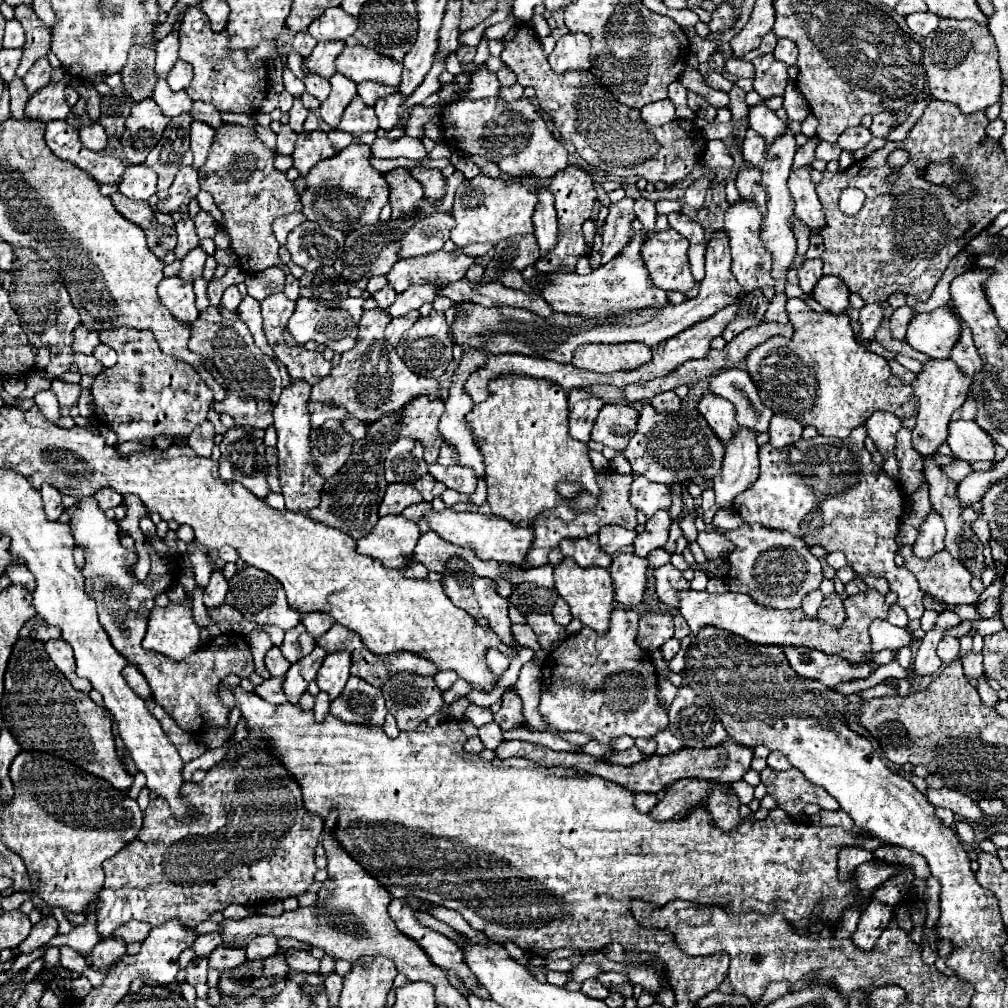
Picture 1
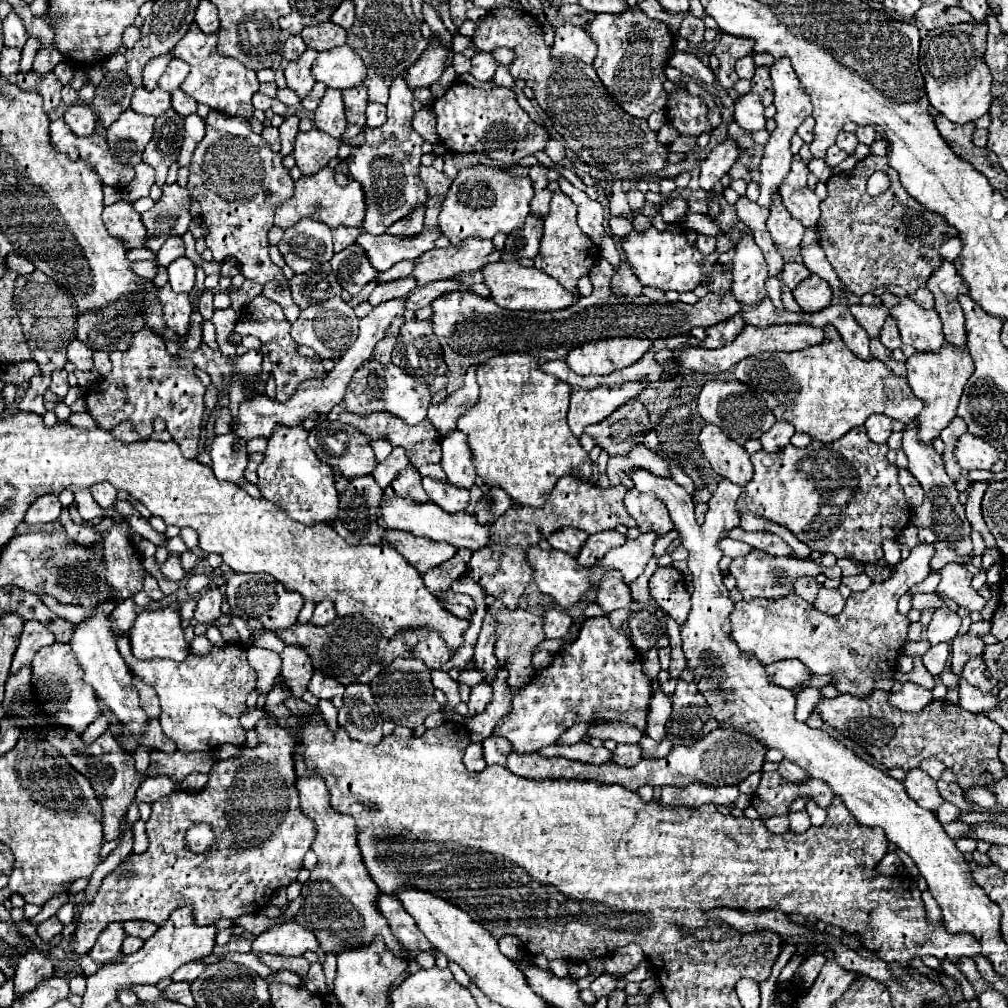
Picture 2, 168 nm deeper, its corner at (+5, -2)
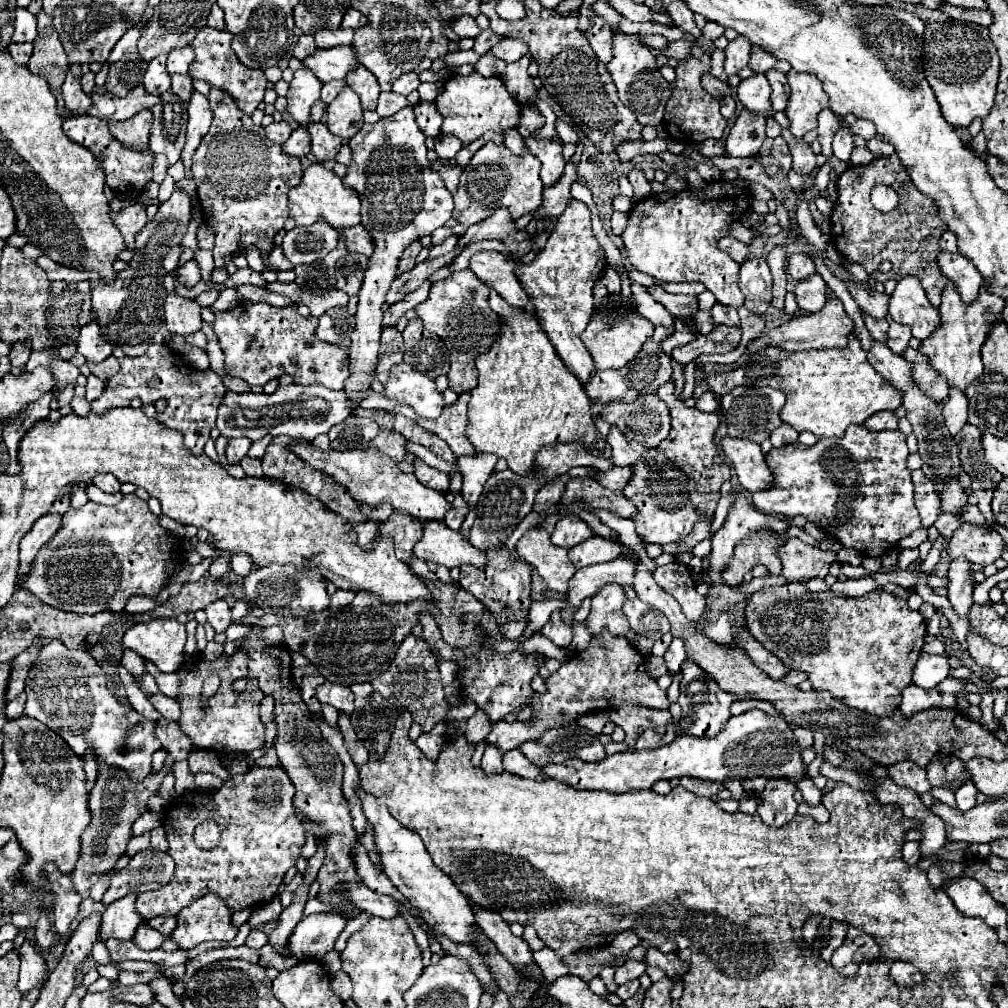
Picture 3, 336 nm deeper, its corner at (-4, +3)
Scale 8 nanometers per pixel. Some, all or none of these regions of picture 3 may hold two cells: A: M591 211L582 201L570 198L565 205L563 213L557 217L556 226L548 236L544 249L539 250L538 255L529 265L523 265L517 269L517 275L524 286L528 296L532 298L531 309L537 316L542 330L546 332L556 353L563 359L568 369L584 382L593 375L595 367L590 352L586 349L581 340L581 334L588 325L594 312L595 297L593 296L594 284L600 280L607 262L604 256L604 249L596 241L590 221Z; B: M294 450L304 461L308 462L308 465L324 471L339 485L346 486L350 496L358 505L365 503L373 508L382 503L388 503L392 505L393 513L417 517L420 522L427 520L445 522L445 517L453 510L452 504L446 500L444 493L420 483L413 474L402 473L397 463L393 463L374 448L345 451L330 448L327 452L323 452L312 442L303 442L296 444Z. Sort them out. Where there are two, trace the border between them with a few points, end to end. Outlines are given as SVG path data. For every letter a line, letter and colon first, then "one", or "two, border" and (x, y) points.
A: one
B: one

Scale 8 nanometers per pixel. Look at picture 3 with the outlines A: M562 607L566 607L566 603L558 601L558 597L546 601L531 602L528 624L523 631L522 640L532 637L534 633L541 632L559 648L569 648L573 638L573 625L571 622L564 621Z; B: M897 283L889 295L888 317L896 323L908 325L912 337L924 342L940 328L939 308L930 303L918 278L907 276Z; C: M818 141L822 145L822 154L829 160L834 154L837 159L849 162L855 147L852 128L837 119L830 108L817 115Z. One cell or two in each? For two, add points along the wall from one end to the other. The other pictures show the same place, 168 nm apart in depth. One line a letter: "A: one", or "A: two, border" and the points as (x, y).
A: two, border (560, 610), (558, 608), (555, 609), (549, 615), (549, 619), (541, 627), (541, 631)
B: one
C: two, border (842, 123), (836, 129), (831, 140), (830, 145), (833, 153)

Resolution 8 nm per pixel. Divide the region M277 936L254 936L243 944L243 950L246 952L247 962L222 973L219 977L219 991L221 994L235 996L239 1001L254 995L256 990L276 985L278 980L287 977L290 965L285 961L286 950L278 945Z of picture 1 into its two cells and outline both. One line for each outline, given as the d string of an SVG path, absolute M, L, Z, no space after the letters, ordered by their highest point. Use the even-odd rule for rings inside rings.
M254 936L243 944L243 950L246 952L247 961L261 960L271 956L278 950L277 936Z
M278 947L271 956L261 960L244 962L222 973L219 977L221 994L235 996L239 1001L254 995L256 990L276 985L278 980L287 977L290 965L285 961L286 950Z

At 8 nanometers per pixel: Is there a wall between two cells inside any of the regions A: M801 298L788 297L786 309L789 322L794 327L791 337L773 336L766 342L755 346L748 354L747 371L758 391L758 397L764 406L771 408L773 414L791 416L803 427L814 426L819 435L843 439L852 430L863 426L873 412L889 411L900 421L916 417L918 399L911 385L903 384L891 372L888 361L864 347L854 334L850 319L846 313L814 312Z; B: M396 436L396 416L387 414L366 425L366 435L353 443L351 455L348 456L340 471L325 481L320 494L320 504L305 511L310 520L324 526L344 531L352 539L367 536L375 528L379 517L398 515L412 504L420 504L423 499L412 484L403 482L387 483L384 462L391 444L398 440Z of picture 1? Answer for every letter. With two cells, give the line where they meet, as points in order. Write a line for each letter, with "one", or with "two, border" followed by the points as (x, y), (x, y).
A: one
B: two, border (388, 483), (377, 509), (379, 516)

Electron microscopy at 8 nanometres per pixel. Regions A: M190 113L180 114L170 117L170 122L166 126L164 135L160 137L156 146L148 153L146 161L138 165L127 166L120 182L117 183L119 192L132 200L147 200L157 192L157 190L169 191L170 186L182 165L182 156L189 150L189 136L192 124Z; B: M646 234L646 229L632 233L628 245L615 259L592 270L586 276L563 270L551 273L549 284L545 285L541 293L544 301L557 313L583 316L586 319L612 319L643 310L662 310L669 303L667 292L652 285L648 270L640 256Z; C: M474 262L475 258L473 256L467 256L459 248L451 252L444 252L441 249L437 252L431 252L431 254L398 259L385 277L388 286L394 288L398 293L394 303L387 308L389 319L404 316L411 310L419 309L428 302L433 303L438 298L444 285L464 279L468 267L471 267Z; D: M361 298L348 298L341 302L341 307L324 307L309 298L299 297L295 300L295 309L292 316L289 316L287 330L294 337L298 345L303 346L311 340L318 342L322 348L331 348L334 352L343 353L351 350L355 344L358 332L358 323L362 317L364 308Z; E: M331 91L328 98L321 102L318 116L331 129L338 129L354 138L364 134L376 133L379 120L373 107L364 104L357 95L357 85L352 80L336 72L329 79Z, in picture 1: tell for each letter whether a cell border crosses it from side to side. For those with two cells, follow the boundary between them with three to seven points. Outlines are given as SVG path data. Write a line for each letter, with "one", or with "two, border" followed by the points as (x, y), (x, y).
A: two, border (143, 164), (146, 164), (156, 174), (155, 187), (157, 189)
B: one
C: two, border (443, 285), (440, 282), (412, 284), (398, 294)
D: one
E: two, border (357, 95), (343, 110), (337, 128)

